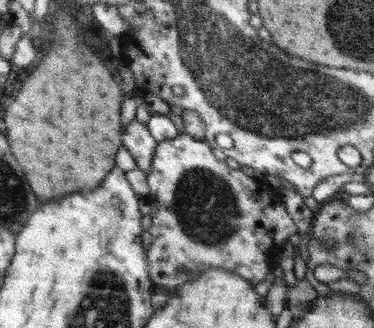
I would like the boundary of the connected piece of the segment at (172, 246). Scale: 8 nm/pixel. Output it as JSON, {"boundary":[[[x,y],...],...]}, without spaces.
{"boundary":[[[183,131],[173,139],[157,142],[151,169],[145,175],[149,194],[144,199],[151,206],[152,224],[148,232],[153,240],[148,249],[148,261],[150,277],[155,286],[172,293],[213,267],[226,269],[255,286],[267,277],[271,268],[269,259],[279,259],[279,250],[296,233],[279,190],[261,190],[256,179],[250,178],[240,169],[229,168],[217,149],[206,140],[199,140]]]}

